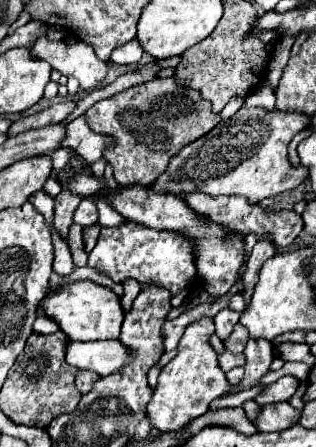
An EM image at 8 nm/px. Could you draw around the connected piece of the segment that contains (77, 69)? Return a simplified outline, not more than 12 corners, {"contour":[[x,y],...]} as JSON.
{"contour":[[38,37],[34,59],[48,61],[84,89],[100,83],[108,63],[82,41]]}

